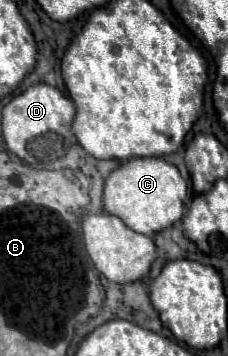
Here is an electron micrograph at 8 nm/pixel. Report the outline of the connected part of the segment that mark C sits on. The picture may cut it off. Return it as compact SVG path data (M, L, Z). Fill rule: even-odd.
M132 157L122 161L104 183L104 211L118 215L130 229L154 235L174 221L178 221L184 213L184 199L188 195L188 185L182 179L176 165L168 163L162 157Z

